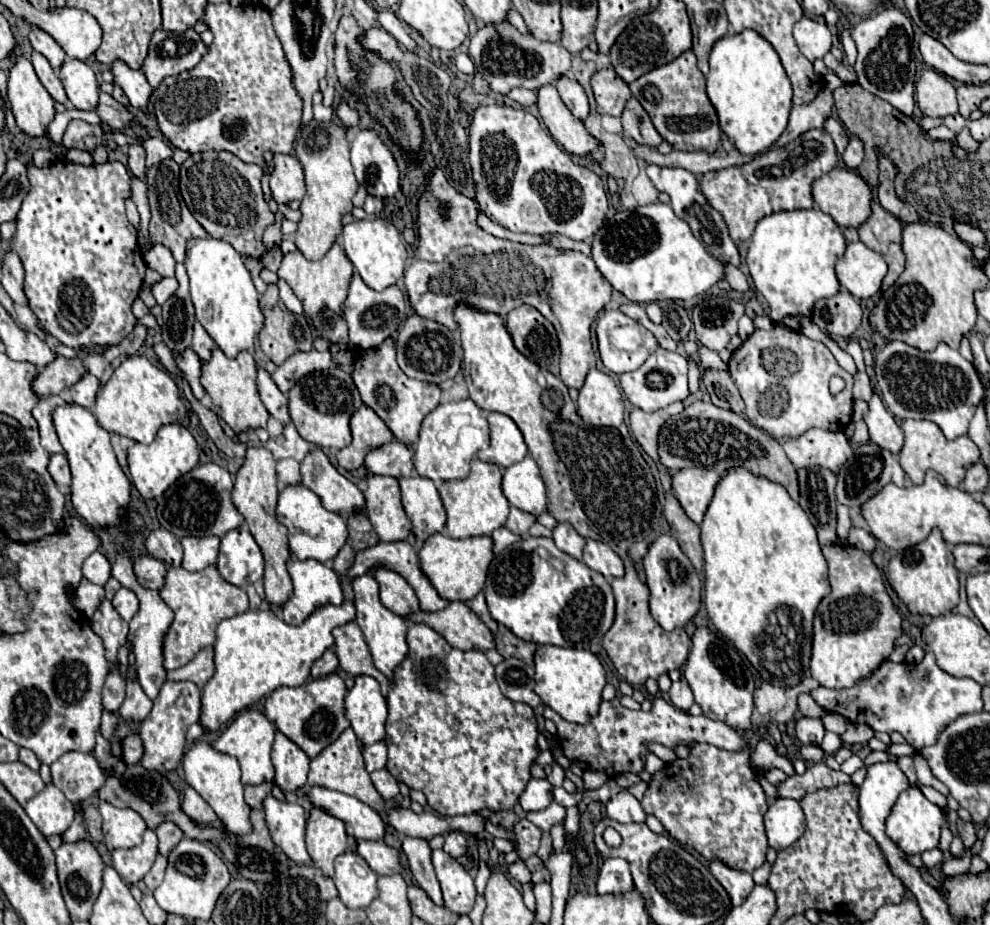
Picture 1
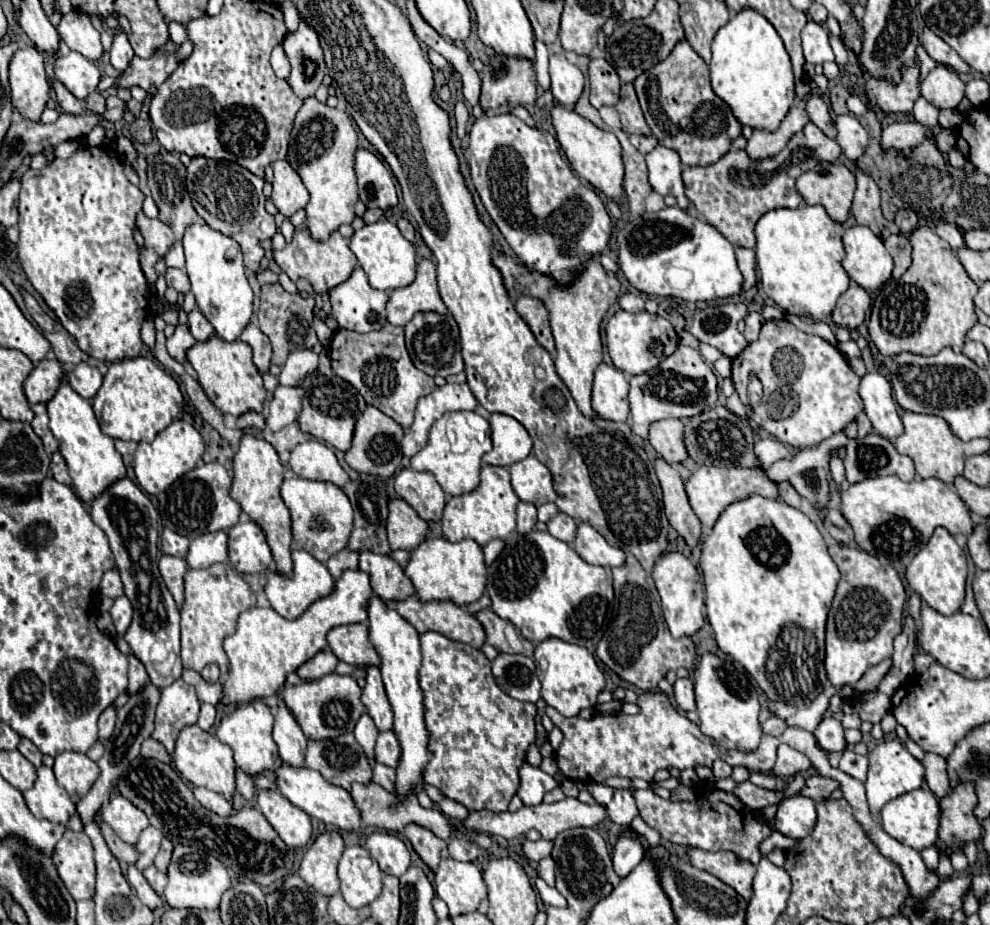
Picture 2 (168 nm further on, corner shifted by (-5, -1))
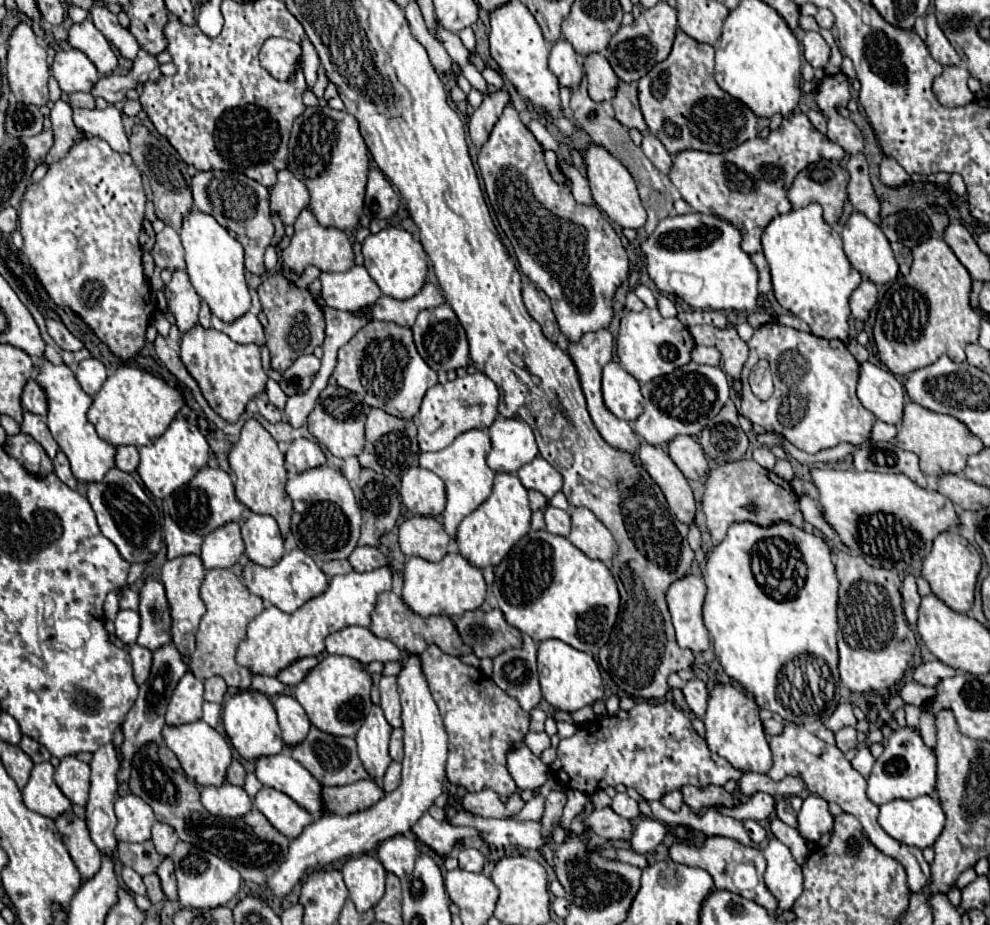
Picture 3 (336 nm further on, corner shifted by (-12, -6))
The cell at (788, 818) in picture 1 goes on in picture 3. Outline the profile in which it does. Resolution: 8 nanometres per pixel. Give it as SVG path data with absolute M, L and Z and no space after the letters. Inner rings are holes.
M810 794L804 800L802 810L798 814L798 830L802 838L818 842L822 834L832 832L832 826L834 826L834 816L828 810L828 802L820 796Z

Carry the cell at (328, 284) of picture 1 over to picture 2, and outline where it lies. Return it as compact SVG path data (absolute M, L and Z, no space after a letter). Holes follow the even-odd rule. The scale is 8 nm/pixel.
M307 229L295 231L293 241L283 251L277 251L273 255L273 259L291 277L291 281L297 283L299 277L303 277L303 279L307 279L311 283L313 291L319 293L319 295L327 295L337 285L345 283L349 279L349 275L353 273L355 265L357 265L357 257L351 253L347 239L343 239L339 231L335 231L325 243L313 241Z

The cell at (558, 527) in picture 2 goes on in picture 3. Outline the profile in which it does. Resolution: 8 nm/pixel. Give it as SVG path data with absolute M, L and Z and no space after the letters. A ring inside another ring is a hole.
M546 506L546 510L544 510L544 522L546 522L546 528L552 534L568 536L568 528L570 528L570 516L568 516L568 512L564 512L560 508L554 508L554 506Z

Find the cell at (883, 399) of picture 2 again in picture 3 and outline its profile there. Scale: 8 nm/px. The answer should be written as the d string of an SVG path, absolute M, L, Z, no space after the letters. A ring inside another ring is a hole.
M872 362L860 364L856 396L866 410L876 414L878 420L896 426L900 424L906 390L892 372Z

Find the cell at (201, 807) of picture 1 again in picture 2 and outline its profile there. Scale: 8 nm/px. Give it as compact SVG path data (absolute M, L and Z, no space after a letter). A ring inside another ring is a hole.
M195 787L195 789L193 789L193 795L195 795L195 799L197 799L205 809L209 809L209 811L221 815L221 817L227 817L227 815L233 811L233 803L227 801L223 795L215 793L215 791L209 791L209 789L205 789L205 787Z

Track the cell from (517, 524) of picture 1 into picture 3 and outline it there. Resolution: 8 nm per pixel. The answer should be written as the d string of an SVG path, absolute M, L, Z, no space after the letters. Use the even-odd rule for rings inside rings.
M528 490L528 498L530 498L530 508L534 512L540 510L540 508L546 508L546 504L548 504L546 496L542 492L538 492L538 490Z

